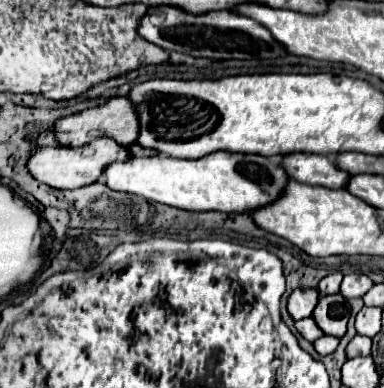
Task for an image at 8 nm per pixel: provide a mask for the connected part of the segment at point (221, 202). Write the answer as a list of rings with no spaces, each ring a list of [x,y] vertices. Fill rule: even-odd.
[[[162,154],[156,156],[142,156],[142,158],[128,158],[124,162],[112,162],[106,166],[100,178],[110,190],[118,192],[130,192],[136,196],[142,196],[146,200],[154,200],[166,206],[184,208],[184,210],[220,210],[220,212],[248,212],[254,208],[260,208],[272,200],[276,200],[286,182],[288,176],[278,166],[274,158],[262,158],[260,154],[206,154],[206,158],[196,160],[180,160],[180,158],[168,158]]]

